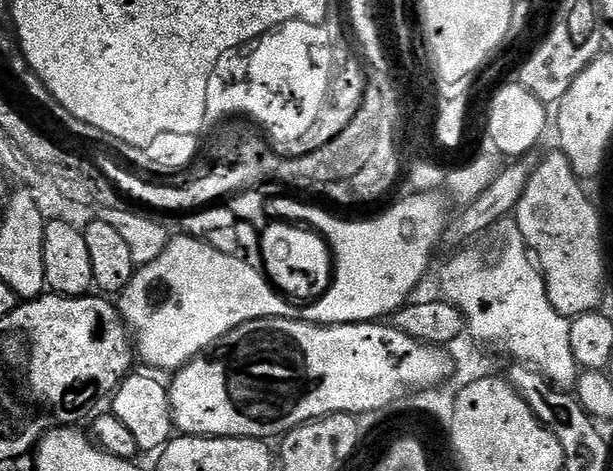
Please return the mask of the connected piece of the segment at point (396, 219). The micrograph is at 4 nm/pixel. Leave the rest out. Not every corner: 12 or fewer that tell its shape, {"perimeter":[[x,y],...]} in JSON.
{"perimeter":[[413,193],[369,222],[319,215],[340,253],[320,306],[173,237],[119,295],[134,350],[181,370],[259,318],[387,319],[446,229]]}

